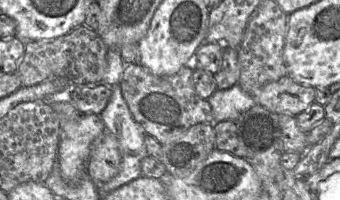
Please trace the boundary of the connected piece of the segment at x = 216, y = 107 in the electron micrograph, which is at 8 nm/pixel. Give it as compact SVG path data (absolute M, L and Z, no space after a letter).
M238 84L228 89L216 89L207 101L212 109L214 122L235 120L256 104L254 98Z

